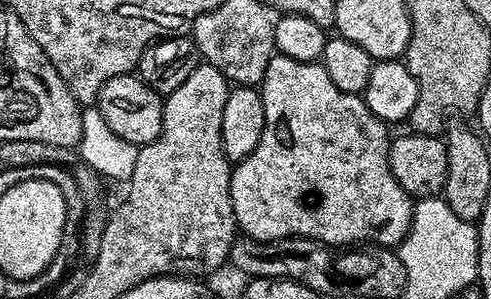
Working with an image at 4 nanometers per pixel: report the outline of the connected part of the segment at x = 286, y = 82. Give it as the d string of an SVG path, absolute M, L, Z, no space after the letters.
M274 54L272 61L267 65L267 73L261 78L259 90L265 118L263 137L259 137L259 145L255 145L253 152L232 168L229 177L233 216L237 219L238 228L250 239L262 241L290 237L314 239L333 249L341 249L346 245L376 245L393 249L400 245L405 240L405 234L409 232L415 203L403 189L403 185L399 185L399 181L395 181L395 173L391 173L389 164L390 128L379 117L375 117L375 113L371 113L371 109L367 109L364 98L335 89L331 77L327 77L327 69L321 66L320 62L304 63L278 54Z

